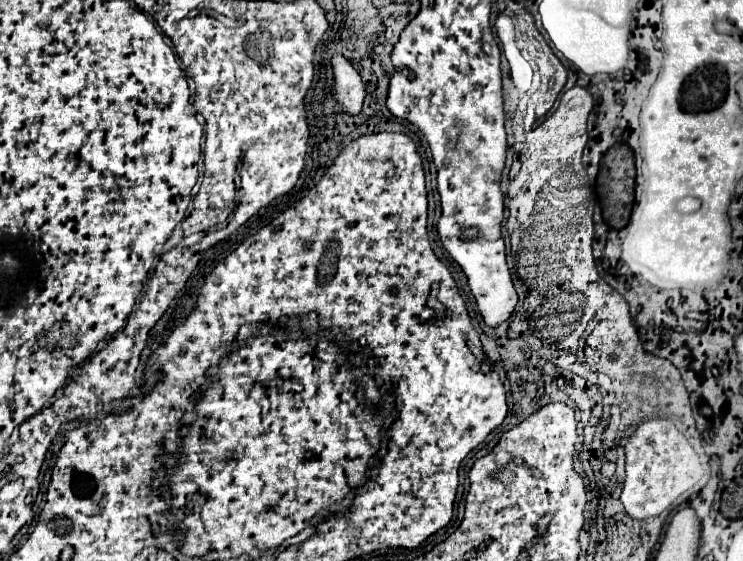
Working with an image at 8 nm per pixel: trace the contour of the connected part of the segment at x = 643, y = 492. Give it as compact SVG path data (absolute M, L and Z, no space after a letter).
M654 418L638 426L638 430L626 440L626 480L622 490L622 504L628 516L644 520L658 516L680 494L690 490L704 474L698 454L686 440L686 436L666 418Z

